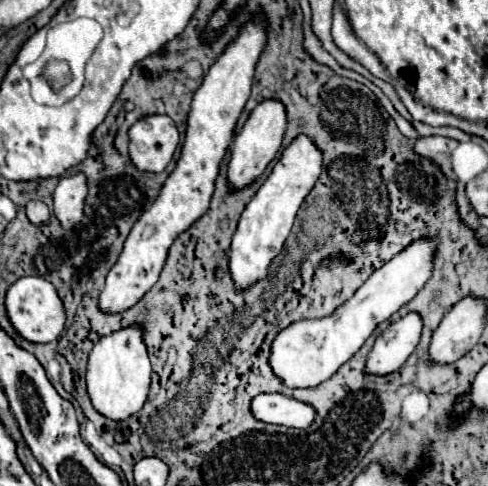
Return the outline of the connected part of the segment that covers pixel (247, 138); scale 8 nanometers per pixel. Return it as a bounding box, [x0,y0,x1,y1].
[227,99,287,189]

